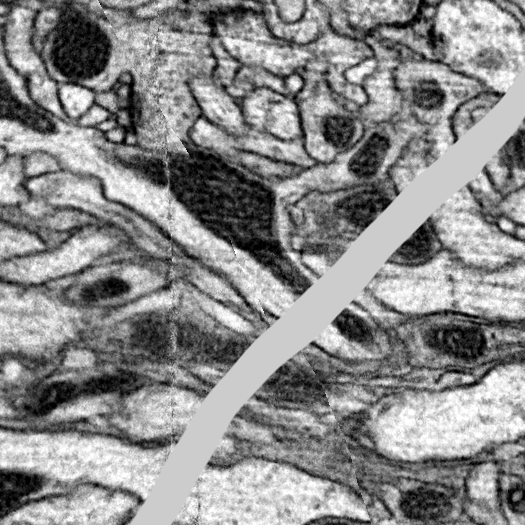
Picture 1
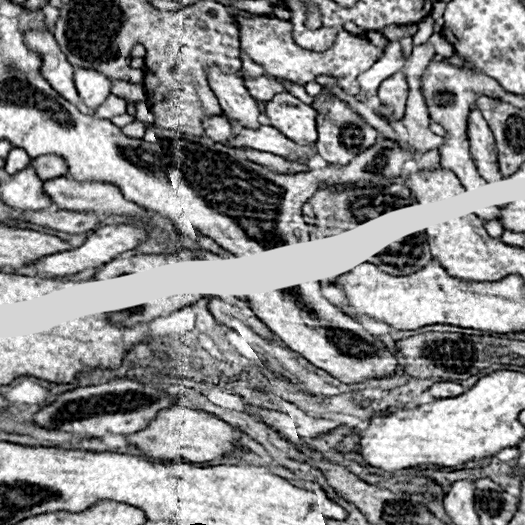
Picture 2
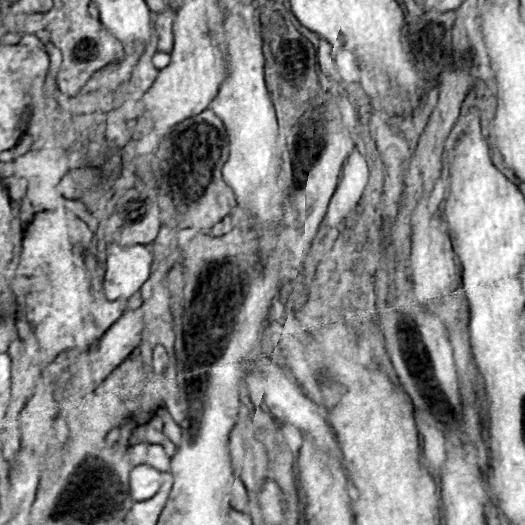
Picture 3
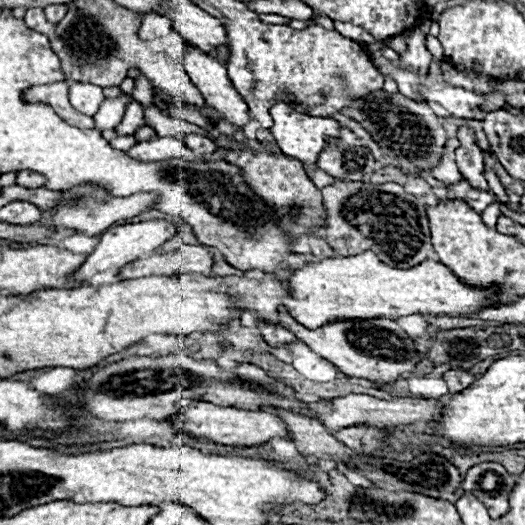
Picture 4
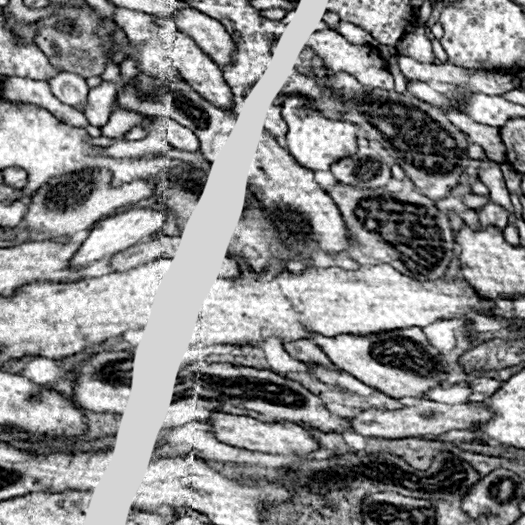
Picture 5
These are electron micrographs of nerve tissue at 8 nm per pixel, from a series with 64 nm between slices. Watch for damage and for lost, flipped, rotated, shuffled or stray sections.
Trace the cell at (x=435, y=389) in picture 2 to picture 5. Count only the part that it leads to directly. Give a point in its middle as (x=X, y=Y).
(x=482, y=389)

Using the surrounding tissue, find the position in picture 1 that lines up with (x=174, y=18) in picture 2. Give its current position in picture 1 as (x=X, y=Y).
(x=151, y=26)

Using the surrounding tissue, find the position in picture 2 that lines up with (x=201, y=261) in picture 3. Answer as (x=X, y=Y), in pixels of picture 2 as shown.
(x=282, y=189)

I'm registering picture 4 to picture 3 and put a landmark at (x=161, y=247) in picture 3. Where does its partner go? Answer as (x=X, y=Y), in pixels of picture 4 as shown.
(x=310, y=173)

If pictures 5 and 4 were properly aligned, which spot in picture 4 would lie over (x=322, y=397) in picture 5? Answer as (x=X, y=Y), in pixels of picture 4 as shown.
(x=304, y=389)

